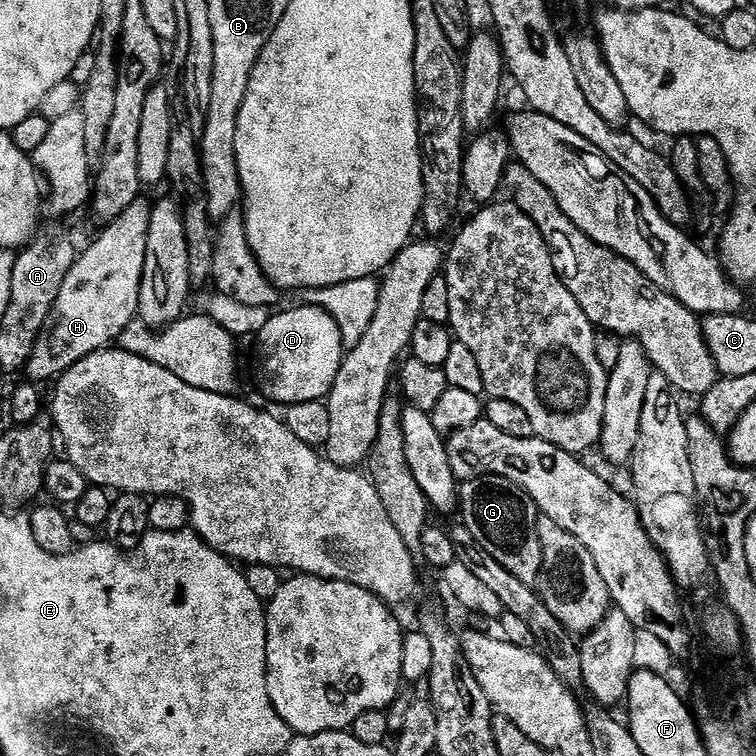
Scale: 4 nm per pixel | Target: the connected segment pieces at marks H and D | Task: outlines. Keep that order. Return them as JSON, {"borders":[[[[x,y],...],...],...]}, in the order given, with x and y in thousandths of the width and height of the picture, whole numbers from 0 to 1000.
{"borders":[[[[190,262],[172,267],[172,272],[167,272],[167,278],[156,283],[156,288],[131,303],[132,313],[112,333],[110,329],[102,337],[93,362],[87,362],[87,373],[82,373],[82,384],[77,384],[77,394],[66,410],[63,423],[45,452],[45,463],[34,483],[38,504],[67,504],[79,499],[87,489],[93,489],[93,484],[98,484],[98,479],[108,479],[108,474],[152,456],[161,437],[167,437],[167,431],[172,431],[172,426],[181,422],[185,411],[188,352],[193,347],[193,310],[198,310],[200,282],[201,270],[190,266]]],[[[402,402],[356,417],[341,440],[339,466],[344,470],[344,519],[354,529],[380,537],[427,530],[437,521],[442,500],[455,478],[456,459],[447,426],[431,410]]]]}

